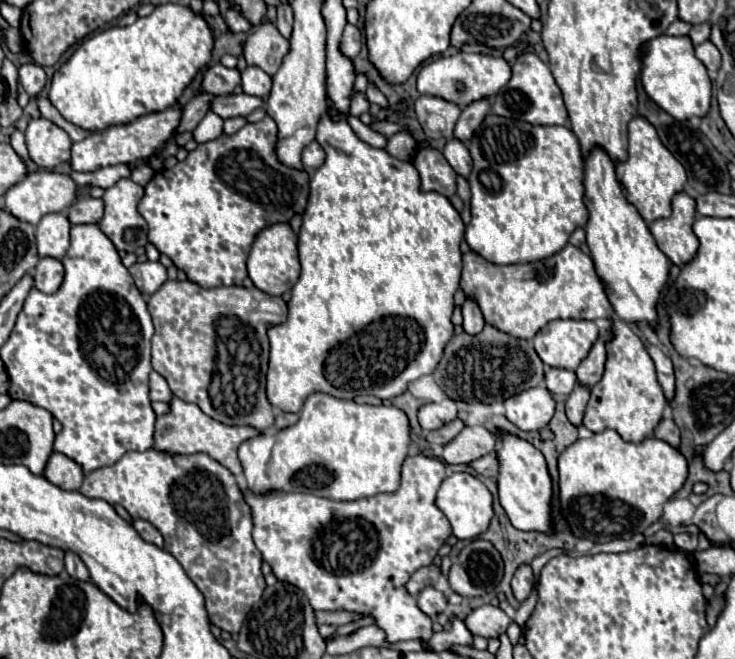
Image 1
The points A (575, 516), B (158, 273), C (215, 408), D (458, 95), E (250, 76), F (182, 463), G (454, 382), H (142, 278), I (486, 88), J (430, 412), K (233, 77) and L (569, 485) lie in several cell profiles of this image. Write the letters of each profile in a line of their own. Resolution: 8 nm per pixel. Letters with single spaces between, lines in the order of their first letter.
A L
B H
C
D I
E
F
G
J
K

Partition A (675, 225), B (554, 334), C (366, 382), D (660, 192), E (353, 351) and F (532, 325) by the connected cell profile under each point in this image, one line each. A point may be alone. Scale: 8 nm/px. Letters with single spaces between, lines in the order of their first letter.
A
B
C E
D
F

